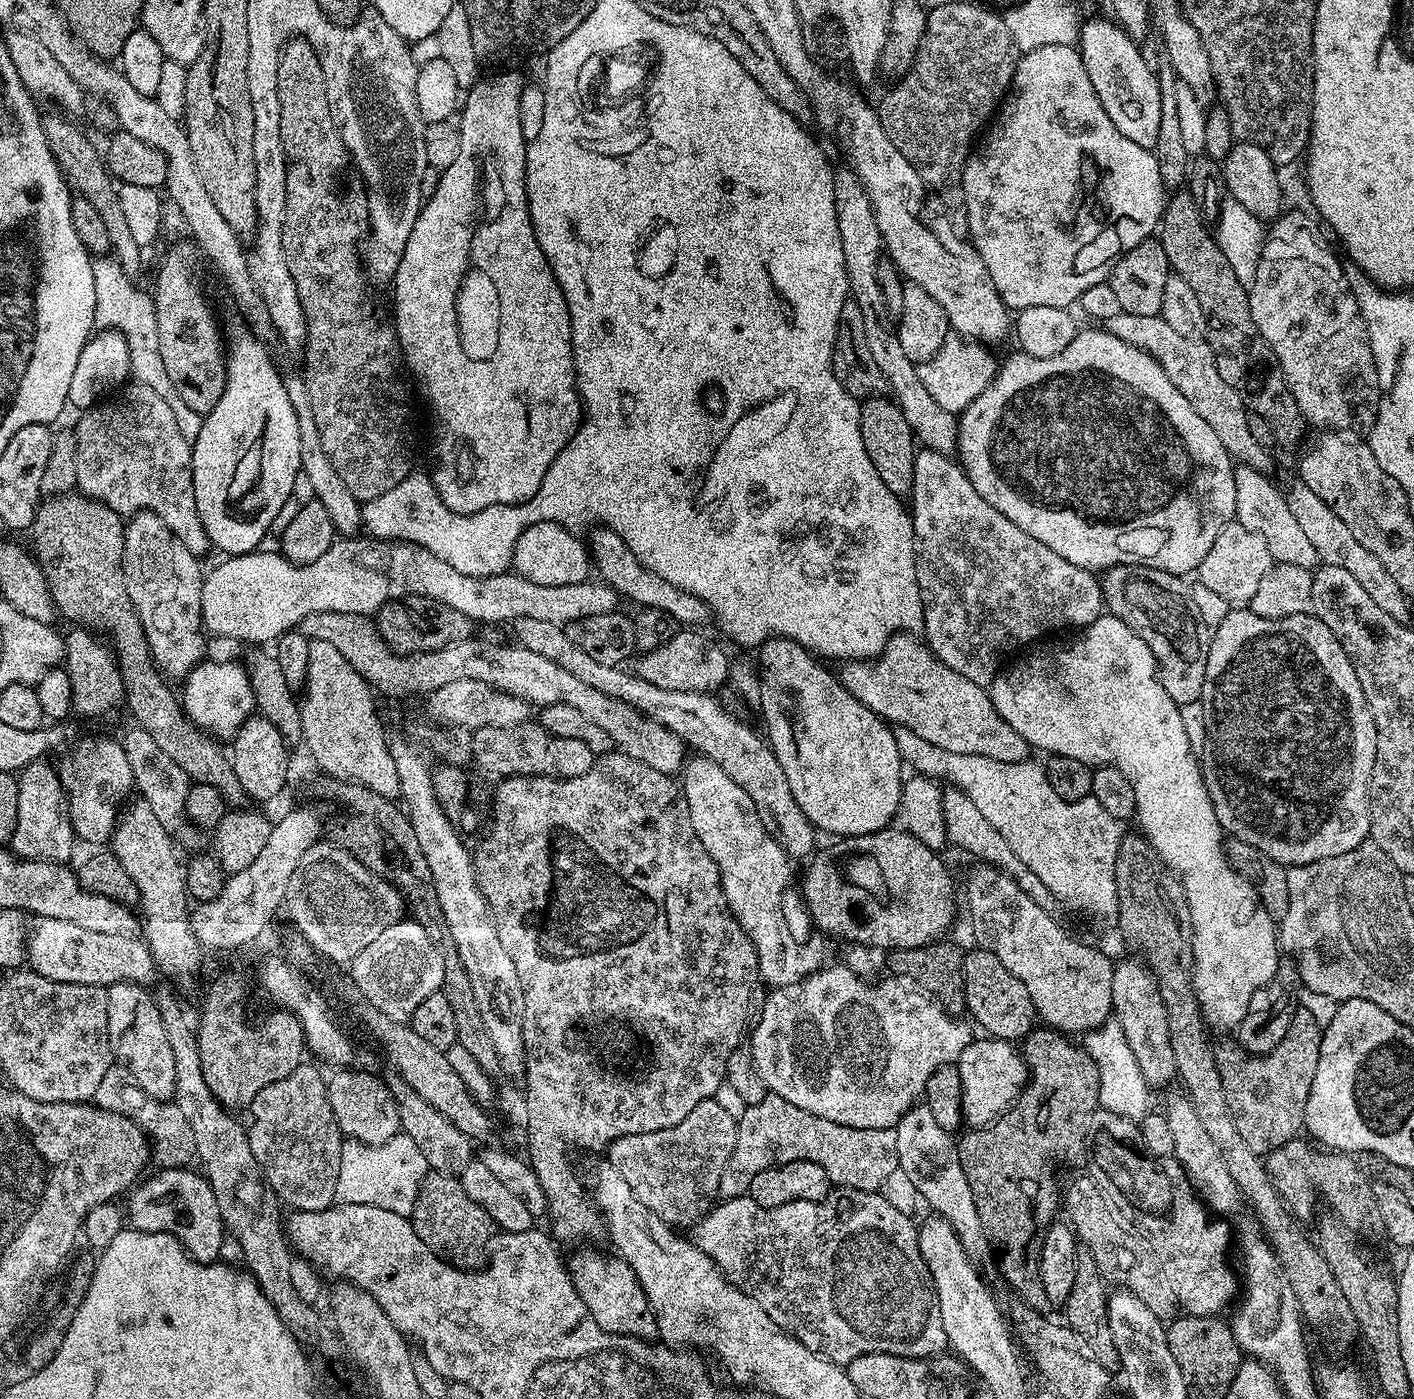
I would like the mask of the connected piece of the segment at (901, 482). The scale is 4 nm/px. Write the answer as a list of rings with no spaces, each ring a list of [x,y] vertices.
[[[881,394],[870,396],[863,401],[860,404],[860,429],[862,430],[862,446],[866,446],[868,460],[874,462],[876,476],[882,478],[885,492],[892,493],[896,498],[907,497],[912,491],[918,441],[913,436],[906,418],[902,418],[902,410],[895,400]]]

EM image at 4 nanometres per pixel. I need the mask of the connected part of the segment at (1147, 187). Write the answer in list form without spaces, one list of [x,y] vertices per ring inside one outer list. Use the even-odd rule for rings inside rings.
[[[1038,46],[1038,50],[1023,53],[1017,59],[1012,87],[1005,95],[994,119],[987,125],[988,137],[984,145],[971,153],[964,167],[964,205],[968,215],[967,239],[976,248],[982,258],[982,266],[990,270],[990,278],[994,282],[994,290],[1002,298],[1002,302],[1010,310],[1029,308],[1030,306],[1058,306],[1071,309],[1079,301],[1086,290],[1095,284],[1103,284],[1109,279],[1110,269],[1121,255],[1129,252],[1138,242],[1149,239],[1157,231],[1160,218],[1164,215],[1166,203],[1166,187],[1158,170],[1156,155],[1152,150],[1138,146],[1138,142],[1130,142],[1110,122],[1110,114],[1102,110],[1102,102],[1098,102],[1098,94],[1094,94],[1094,85],[1090,82],[1090,74],[1086,74],[1086,66],[1080,57],[1079,47]]]

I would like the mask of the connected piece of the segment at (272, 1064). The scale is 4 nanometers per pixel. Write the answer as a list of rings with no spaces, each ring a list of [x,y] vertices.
[[[238,973],[220,976],[209,988],[204,1004],[208,1009],[200,1016],[200,1024],[196,1028],[198,1054],[202,1058],[202,1074],[206,1078],[206,1086],[218,1098],[218,1102],[229,1110],[247,1109],[260,1090],[271,1083],[279,1082],[296,1070],[306,1056],[306,1041],[304,1031],[298,1022],[295,1012],[272,1010],[261,1024],[251,1024],[244,1013],[244,999],[248,996],[248,988]]]

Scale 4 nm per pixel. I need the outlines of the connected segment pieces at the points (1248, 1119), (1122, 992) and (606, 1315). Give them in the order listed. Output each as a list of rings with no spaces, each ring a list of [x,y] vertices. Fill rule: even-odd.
[[[1299,1007],[1294,1014],[1294,1018],[1290,1022],[1290,1026],[1286,1030],[1286,1038],[1282,1038],[1282,1042],[1278,1042],[1278,1046],[1274,1046],[1272,1052],[1268,1052],[1259,1058],[1248,1058],[1244,1064],[1244,1084],[1231,1085],[1228,1093],[1228,1105],[1232,1108],[1232,1120],[1238,1126],[1238,1134],[1242,1134],[1242,1139],[1246,1142],[1246,1146],[1250,1146],[1252,1152],[1267,1154],[1278,1150],[1286,1142],[1297,1139],[1301,1135],[1304,1128],[1304,1111],[1306,1110],[1306,1102],[1310,1098],[1310,1086],[1314,1082],[1314,1074],[1318,1070],[1318,1054],[1320,1053],[1320,1037],[1322,1035],[1322,1025],[1314,1022],[1313,1015],[1309,1014],[1305,1008]]]
[[[1124,960],[1114,967],[1112,1010],[1114,1019],[1122,1026],[1126,1042],[1138,1060],[1138,1066],[1150,1086],[1168,1084],[1177,1079],[1174,1050],[1170,1050],[1170,1034],[1166,1026],[1166,1006],[1158,994],[1158,982],[1152,977],[1147,964],[1136,960]],[[1137,960],[1137,961],[1136,961]]]
[[[576,1250],[573,1251],[576,1253],[569,1260],[567,1257],[566,1260],[568,1277],[572,1280],[578,1298],[582,1298],[590,1318],[594,1318],[594,1322],[598,1322],[598,1326],[602,1326],[602,1330],[606,1330],[610,1334],[641,1338],[652,1338],[652,1335],[655,1337],[658,1332],[656,1318],[652,1309],[648,1307],[648,1299],[634,1274],[634,1270],[630,1270],[628,1263],[620,1259],[619,1256],[615,1254],[607,1256],[606,1253],[600,1251],[604,1250]]]

